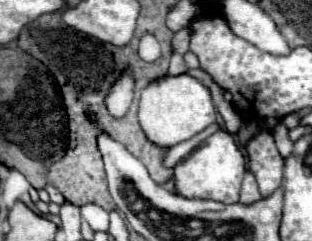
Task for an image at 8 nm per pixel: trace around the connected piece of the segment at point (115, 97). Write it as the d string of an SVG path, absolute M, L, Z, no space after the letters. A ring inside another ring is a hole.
M130 69L122 71L122 75L114 81L114 87L110 87L104 103L112 117L124 117L130 109L130 103L134 99L134 75Z

